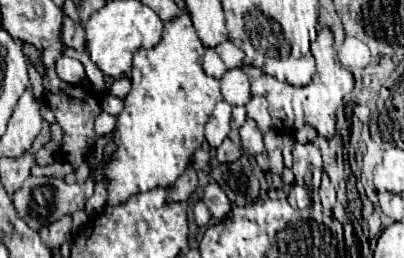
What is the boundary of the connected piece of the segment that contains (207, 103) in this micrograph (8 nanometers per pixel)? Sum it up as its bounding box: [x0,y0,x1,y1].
[105,16,219,204]

